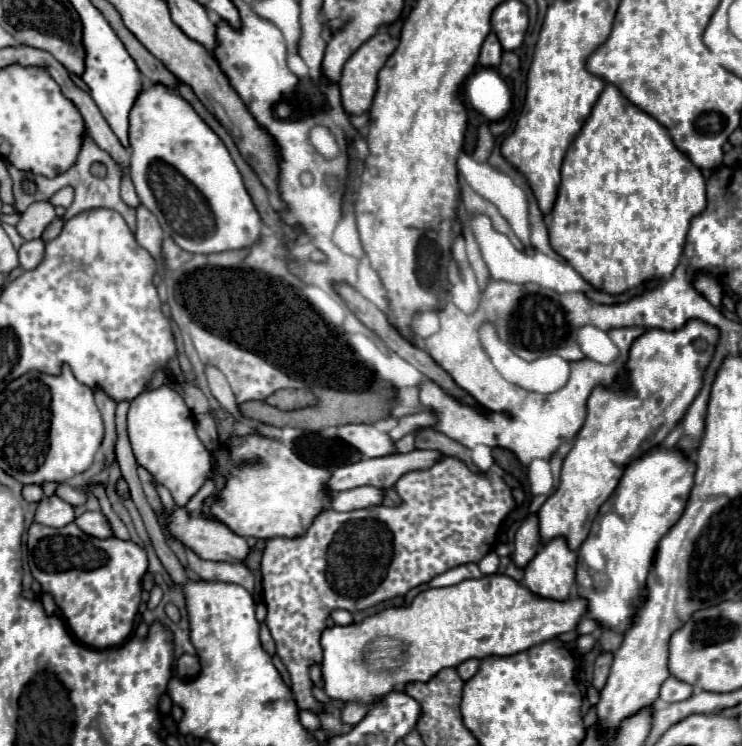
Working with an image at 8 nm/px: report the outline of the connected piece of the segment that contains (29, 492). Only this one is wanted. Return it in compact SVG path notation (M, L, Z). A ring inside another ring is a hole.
M37 484L26 485L23 486L22 494L27 502L39 502L43 498L43 488L37 486Z

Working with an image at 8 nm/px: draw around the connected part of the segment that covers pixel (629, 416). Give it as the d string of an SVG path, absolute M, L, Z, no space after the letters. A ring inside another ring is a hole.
M691 320L675 332L647 330L633 342L627 362L627 392L623 392L623 382L615 388L597 386L587 400L587 418L563 460L559 486L537 514L541 544L553 538L565 538L571 550L579 550L599 506L617 488L623 468L647 450L659 446L683 418L701 388L701 376L713 356L717 338L717 328Z

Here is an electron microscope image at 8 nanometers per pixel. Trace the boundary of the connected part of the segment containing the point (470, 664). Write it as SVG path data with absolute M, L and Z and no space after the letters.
M465 660L463 664L457 666L457 674L463 678L463 680L469 680L475 676L475 672L479 670L479 660Z

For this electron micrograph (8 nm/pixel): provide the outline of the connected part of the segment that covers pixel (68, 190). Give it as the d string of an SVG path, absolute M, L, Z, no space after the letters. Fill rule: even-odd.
M67 186L59 190L59 192L57 192L55 196L53 196L53 198L50 199L50 202L55 207L61 206L67 208L72 204L73 199L74 190L72 187Z

